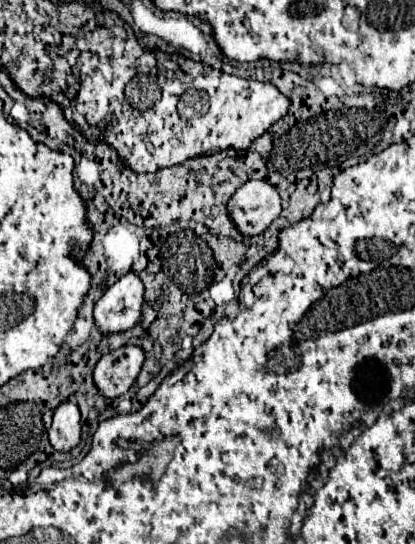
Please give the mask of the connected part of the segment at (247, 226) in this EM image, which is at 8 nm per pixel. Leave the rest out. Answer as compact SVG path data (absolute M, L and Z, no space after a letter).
M249 180L231 196L227 212L241 236L257 236L281 214L281 198L273 186Z

